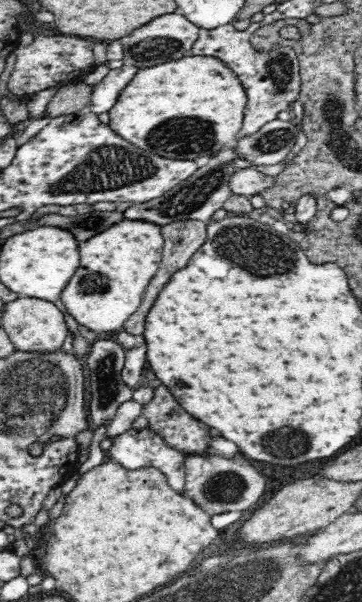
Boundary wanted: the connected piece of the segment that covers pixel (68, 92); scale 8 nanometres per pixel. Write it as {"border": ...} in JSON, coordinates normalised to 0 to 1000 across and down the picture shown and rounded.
{"border":[[[232,135],[174,138],[146,166],[135,169],[119,193],[146,198],[157,193],[232,184],[251,173],[251,156],[257,156],[257,143],[235,140]]]}

